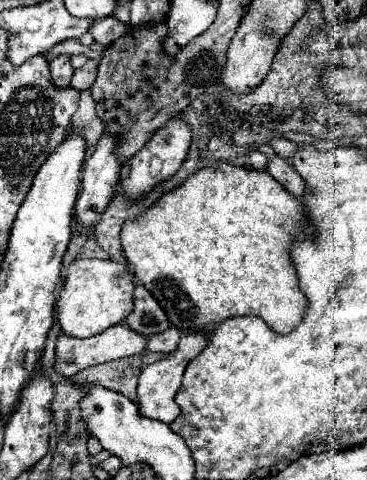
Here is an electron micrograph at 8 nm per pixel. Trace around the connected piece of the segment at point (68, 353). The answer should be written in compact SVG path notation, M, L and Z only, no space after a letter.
M113 325L107 331L93 335L93 337L85 337L85 339L61 335L57 339L57 347L55 347L55 351L57 351L57 371L65 377L73 377L75 373L83 371L89 365L107 363L107 361L115 361L115 359L121 359L121 357L137 355L137 353L147 349L145 343L147 343L145 337L137 335L137 331L129 331L129 327L125 327L125 325Z

